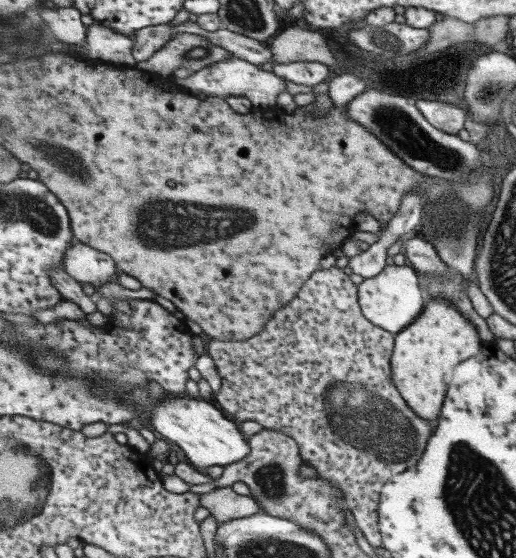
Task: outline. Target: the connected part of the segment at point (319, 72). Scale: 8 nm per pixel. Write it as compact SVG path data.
M290 62L288 64L275 64L273 72L278 76L296 84L316 86L322 82L329 82L330 68L321 62Z

